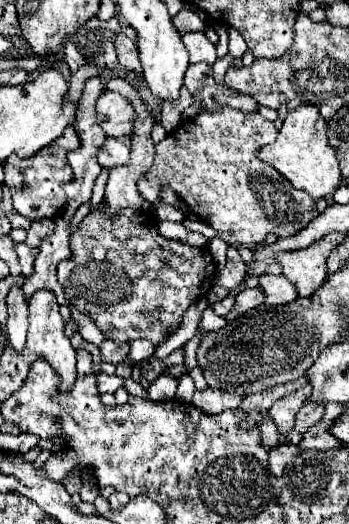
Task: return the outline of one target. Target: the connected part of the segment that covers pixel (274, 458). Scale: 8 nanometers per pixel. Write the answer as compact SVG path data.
M291 430L289 432L289 444L279 444L277 448L273 448L269 452L269 468L271 468L271 474L273 476L281 476L285 466L291 462L293 456L299 454L299 442L301 442L301 434Z

